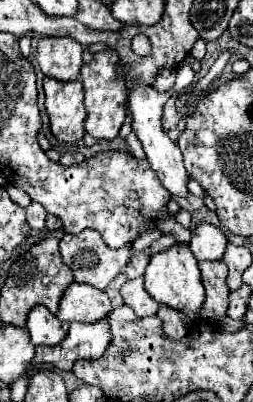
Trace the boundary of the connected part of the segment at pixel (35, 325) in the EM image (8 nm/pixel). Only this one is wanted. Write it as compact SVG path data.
M35 305L27 317L27 329L33 345L57 345L65 339L69 323L59 321L45 305Z

